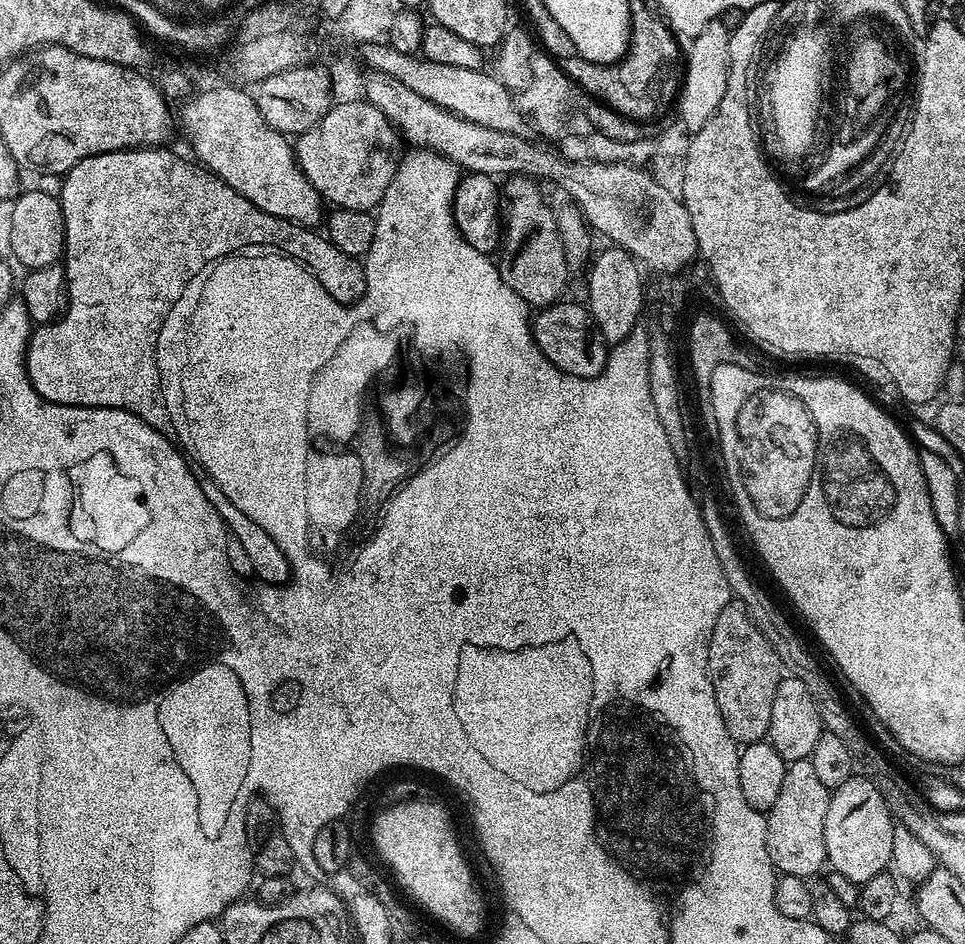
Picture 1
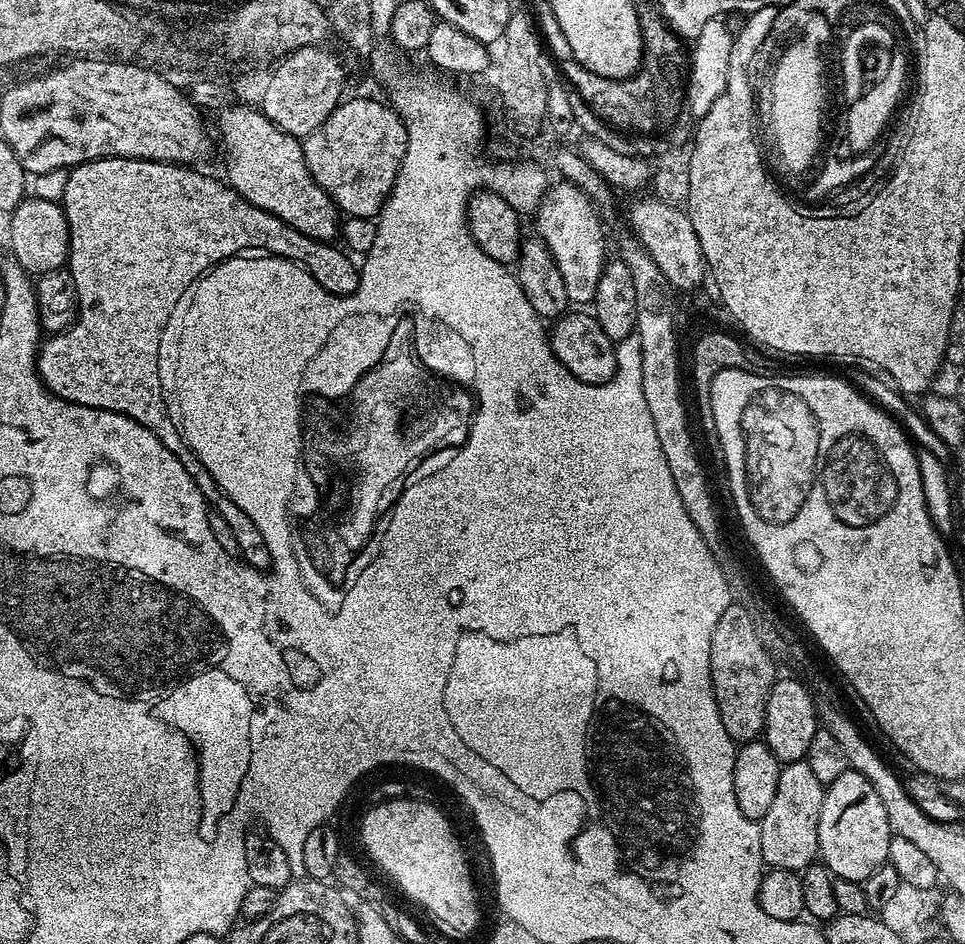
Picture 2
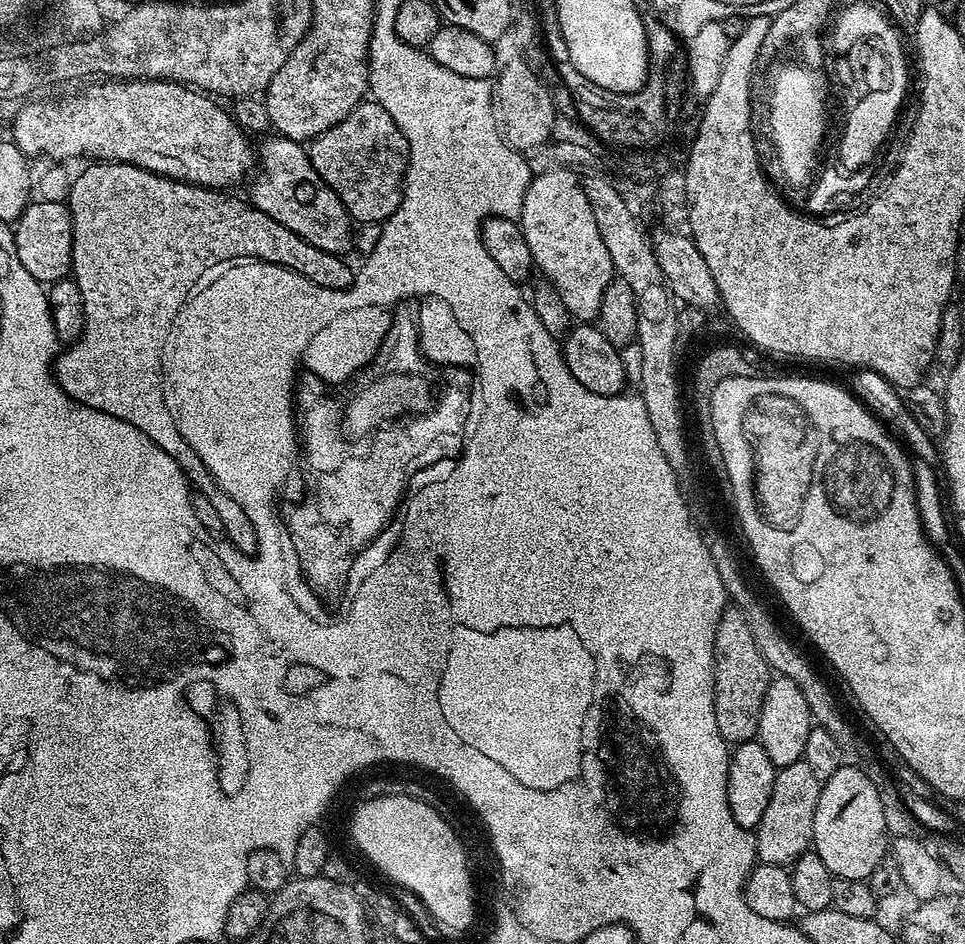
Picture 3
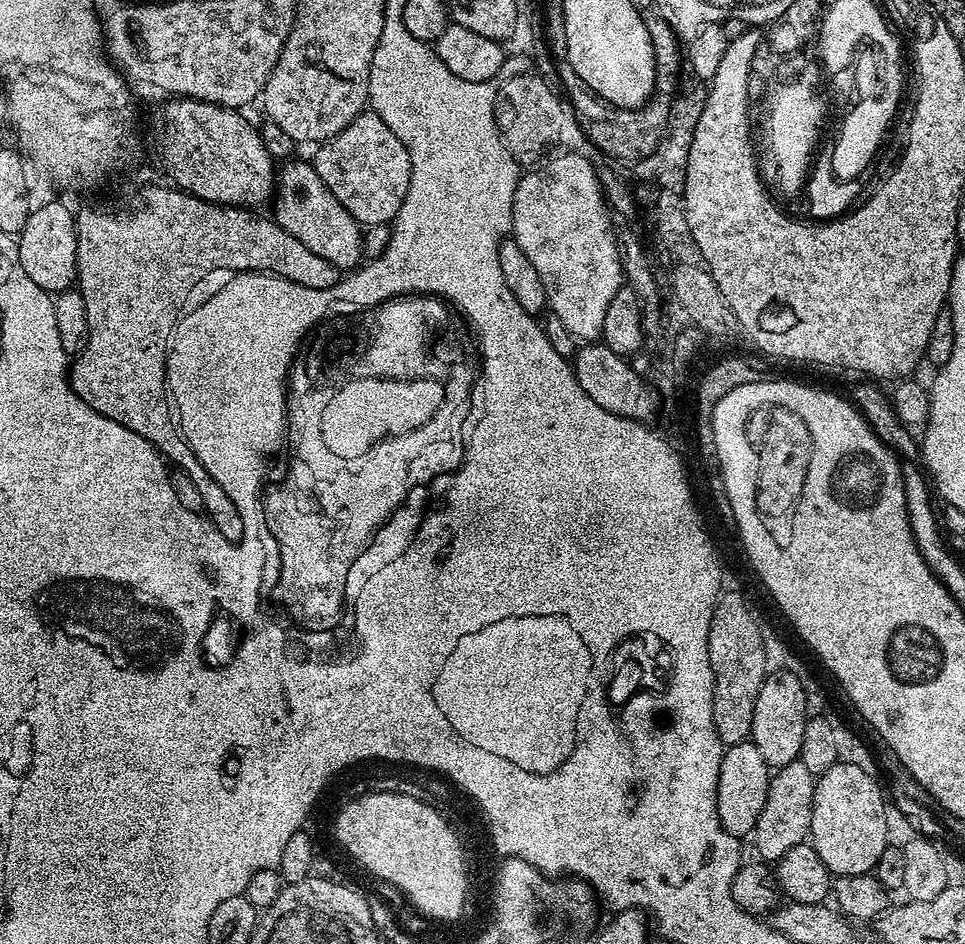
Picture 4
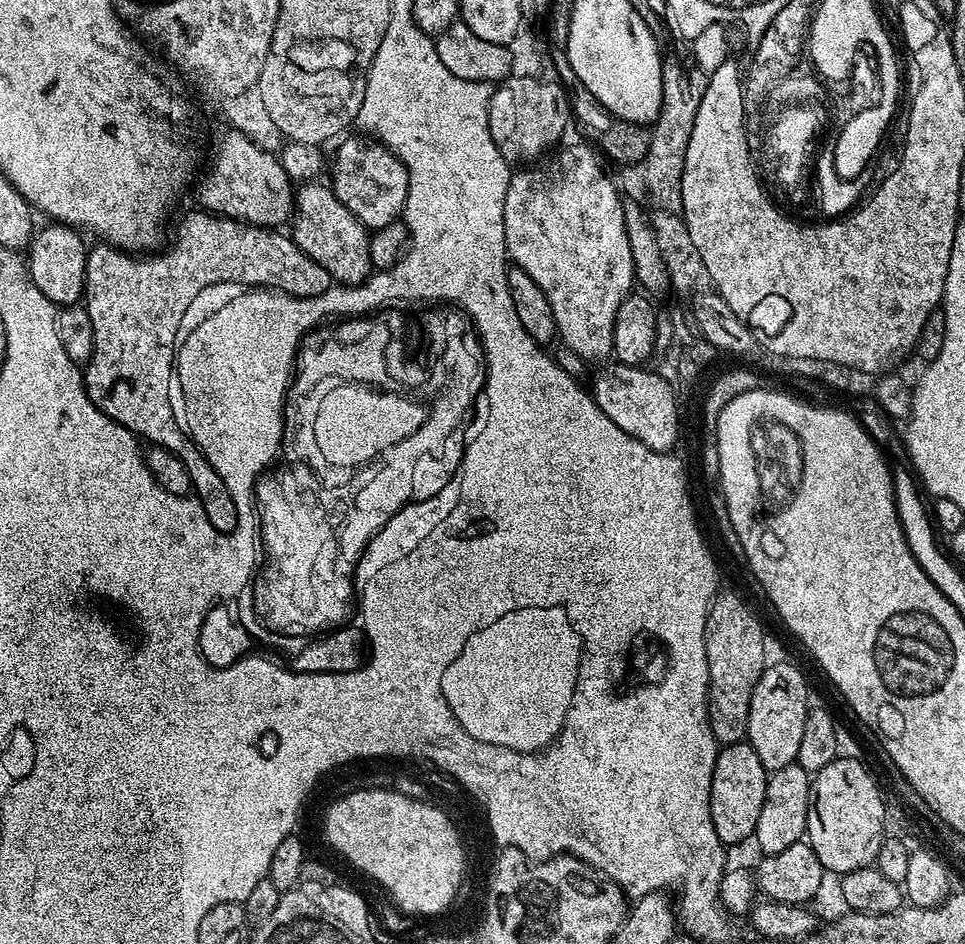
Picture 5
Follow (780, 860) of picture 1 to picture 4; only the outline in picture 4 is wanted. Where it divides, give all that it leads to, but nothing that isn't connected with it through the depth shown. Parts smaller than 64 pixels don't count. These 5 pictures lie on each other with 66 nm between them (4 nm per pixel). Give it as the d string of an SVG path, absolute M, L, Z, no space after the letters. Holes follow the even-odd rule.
M800 759L771 773L766 790L766 806L762 806L762 814L758 814L756 829L750 833L750 840L756 843L755 855L761 861L778 861L786 854L786 850L794 850L794 846L809 839L812 831L816 781L817 777L812 776L810 770L806 770L806 766L802 766Z

